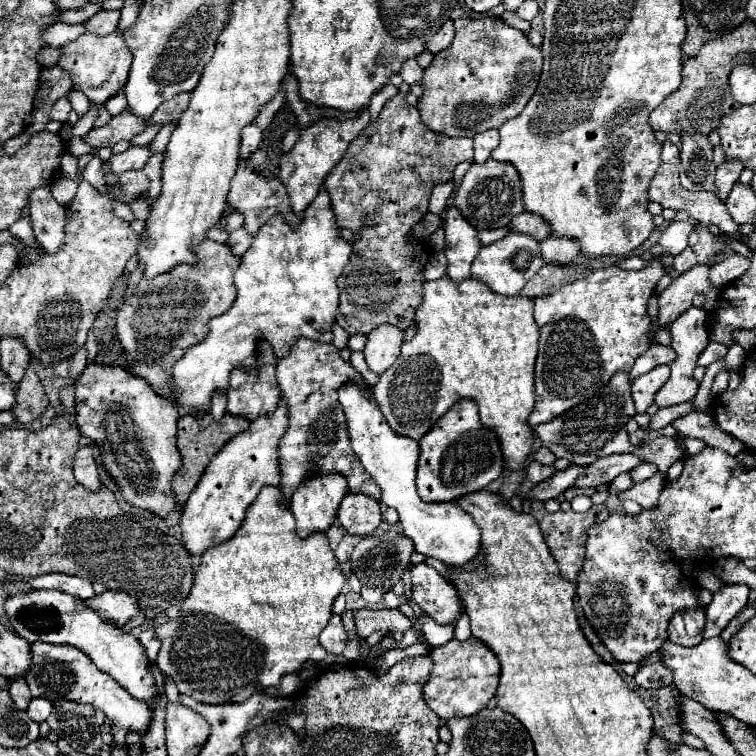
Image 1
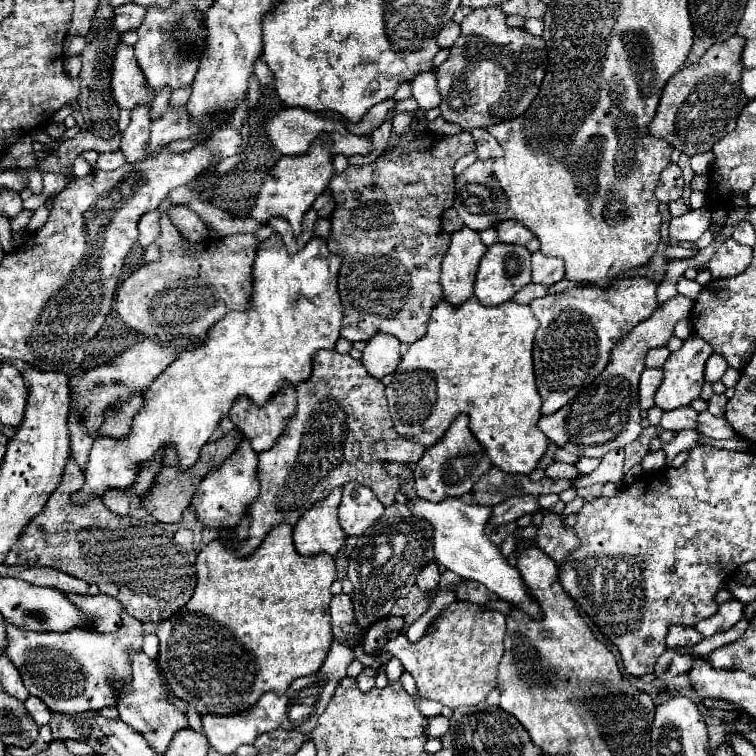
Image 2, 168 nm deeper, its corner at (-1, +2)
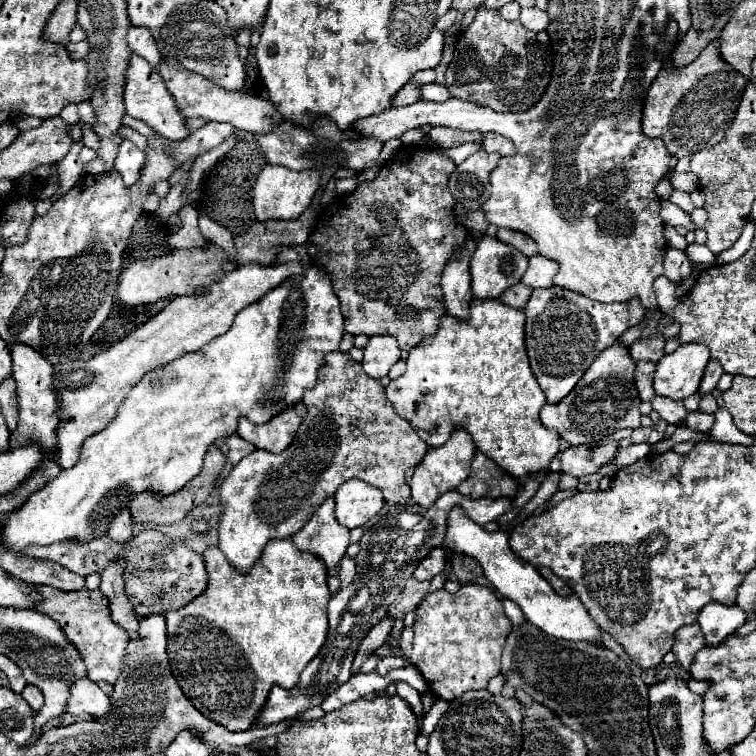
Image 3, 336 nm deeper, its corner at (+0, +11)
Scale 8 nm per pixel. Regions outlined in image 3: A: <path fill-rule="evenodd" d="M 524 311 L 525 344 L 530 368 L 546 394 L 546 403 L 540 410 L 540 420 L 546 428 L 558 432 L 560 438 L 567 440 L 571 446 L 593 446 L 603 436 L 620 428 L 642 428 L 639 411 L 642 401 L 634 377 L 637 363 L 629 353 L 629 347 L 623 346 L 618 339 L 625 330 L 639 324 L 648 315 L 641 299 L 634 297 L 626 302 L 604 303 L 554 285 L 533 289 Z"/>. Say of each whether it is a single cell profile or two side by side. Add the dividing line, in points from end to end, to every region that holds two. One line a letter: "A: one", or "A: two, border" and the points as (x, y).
A: two, border (618, 339), (611, 343), (590, 364), (576, 384), (559, 401), (546, 403)

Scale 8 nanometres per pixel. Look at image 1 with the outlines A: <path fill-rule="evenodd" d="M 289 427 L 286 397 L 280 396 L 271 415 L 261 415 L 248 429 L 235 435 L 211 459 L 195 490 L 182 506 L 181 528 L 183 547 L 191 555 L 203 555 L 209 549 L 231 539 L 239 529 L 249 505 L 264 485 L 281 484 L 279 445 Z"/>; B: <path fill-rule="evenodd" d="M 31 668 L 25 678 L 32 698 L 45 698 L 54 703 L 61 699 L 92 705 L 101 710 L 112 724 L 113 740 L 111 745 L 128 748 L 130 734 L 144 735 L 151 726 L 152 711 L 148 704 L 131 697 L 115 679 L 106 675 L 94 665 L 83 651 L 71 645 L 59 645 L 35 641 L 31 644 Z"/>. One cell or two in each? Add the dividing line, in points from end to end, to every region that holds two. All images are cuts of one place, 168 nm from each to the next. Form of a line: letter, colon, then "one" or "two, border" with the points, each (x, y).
A: one
B: one

